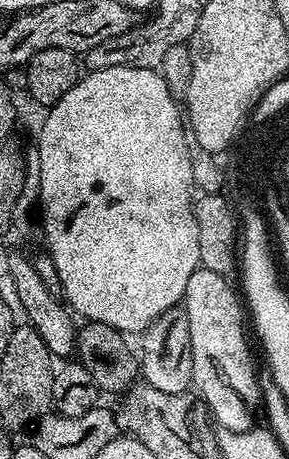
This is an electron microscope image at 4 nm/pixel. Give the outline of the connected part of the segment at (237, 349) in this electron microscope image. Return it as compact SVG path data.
M199 269L188 280L184 308L188 312L188 328L192 332L193 385L206 404L207 411L223 430L244 432L255 429L254 413L260 410L260 374L254 371L254 358L250 355L250 342L246 339L248 322L244 316L244 302L239 291L230 287L231 279L225 274Z

